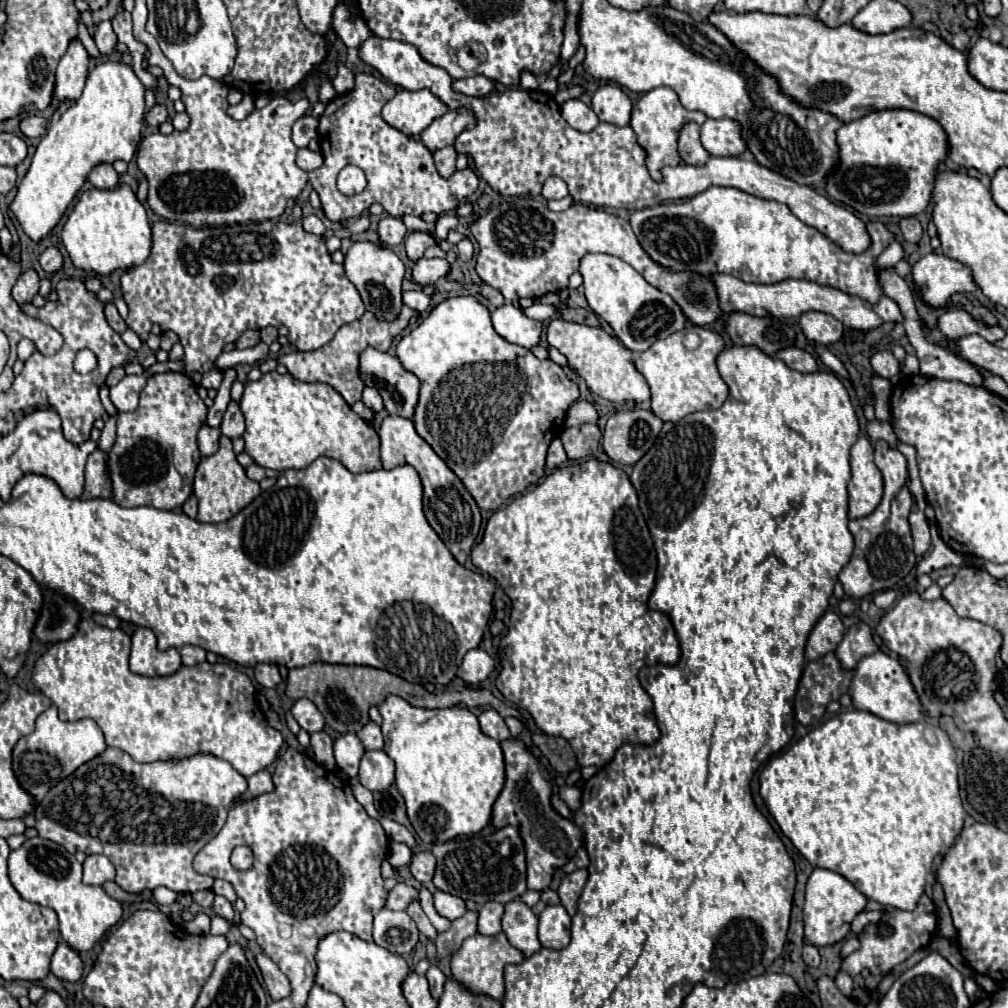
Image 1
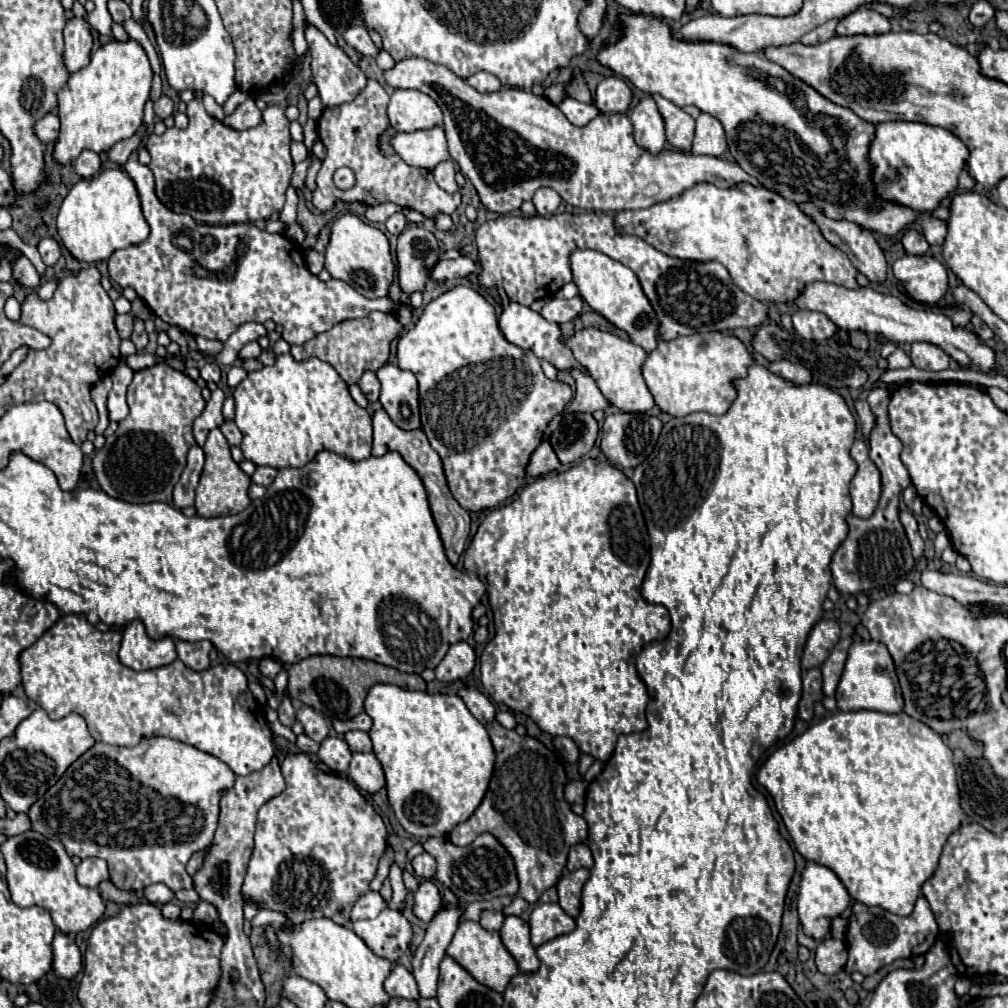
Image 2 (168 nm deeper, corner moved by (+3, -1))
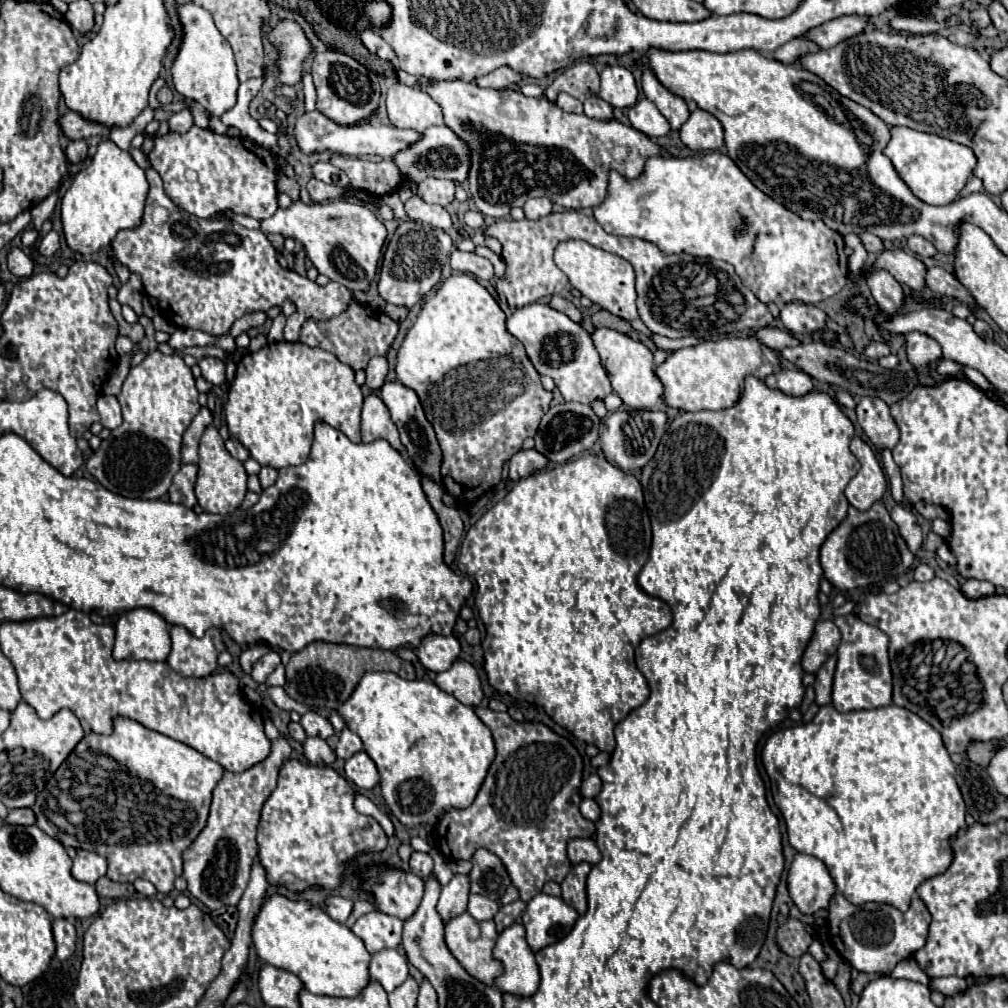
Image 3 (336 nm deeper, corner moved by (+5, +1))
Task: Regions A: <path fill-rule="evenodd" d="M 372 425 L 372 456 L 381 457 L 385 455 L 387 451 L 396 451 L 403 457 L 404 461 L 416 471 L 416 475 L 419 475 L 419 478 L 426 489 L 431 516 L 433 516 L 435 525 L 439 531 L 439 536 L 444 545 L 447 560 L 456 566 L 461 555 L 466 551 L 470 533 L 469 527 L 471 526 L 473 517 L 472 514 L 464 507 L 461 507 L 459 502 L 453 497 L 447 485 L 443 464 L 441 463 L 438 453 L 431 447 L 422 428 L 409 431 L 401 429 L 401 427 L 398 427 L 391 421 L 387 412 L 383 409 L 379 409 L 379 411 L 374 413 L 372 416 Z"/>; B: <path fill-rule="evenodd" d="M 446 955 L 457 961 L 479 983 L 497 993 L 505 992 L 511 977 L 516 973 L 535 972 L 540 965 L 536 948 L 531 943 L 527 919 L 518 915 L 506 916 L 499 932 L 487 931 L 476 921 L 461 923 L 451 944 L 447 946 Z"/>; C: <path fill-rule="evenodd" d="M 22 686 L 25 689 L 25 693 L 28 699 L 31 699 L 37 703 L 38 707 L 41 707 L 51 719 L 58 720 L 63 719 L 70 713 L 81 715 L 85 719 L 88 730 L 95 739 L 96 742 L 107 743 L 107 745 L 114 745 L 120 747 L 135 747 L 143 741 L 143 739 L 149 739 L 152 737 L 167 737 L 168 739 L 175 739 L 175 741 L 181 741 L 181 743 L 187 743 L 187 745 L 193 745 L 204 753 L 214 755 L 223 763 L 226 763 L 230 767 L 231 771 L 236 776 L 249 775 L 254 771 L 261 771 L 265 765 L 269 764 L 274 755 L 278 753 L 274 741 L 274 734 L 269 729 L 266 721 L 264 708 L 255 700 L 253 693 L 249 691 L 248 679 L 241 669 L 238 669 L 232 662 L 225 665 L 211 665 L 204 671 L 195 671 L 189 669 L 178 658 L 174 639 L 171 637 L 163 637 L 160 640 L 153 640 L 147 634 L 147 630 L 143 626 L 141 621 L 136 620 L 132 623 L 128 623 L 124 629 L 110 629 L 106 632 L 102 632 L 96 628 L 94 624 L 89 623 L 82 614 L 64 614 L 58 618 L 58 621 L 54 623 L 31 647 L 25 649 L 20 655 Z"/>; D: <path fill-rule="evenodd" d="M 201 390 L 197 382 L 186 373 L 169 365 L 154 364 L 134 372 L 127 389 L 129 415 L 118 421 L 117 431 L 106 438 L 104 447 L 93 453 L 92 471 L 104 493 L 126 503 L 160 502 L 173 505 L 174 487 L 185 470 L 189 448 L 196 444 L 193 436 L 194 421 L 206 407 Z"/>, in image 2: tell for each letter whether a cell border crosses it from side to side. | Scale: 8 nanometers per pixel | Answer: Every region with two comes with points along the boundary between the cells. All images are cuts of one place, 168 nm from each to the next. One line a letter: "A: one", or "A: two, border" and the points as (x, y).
A: one
B: two, border (499, 932), (502, 944), (513, 957), (520, 971)
C: two, border (122, 631), (118, 658), (134, 670), (156, 668), (177, 658)
D: one

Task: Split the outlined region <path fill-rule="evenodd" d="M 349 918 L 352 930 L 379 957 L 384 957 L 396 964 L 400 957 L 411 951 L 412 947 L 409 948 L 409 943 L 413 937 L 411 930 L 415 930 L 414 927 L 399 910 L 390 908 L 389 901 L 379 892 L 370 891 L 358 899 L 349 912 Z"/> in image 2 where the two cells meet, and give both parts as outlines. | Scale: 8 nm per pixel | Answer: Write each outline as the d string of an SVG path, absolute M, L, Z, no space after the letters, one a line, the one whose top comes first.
M370 891L358 899L351 908L351 912L349 912L350 922L373 919L381 911L384 911L384 908L390 908L389 901L383 898L379 892Z
M384 908L373 919L351 923L352 930L367 944L373 953L396 964L397 960L409 953L413 931L412 924L399 910Z

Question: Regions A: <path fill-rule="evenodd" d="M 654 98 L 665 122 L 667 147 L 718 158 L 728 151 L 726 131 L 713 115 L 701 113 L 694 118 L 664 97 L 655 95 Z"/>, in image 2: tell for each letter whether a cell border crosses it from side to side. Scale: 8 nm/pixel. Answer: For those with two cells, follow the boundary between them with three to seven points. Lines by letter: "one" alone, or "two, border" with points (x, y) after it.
A: two, border (695, 118), (694, 136), (691, 140), (692, 151)

